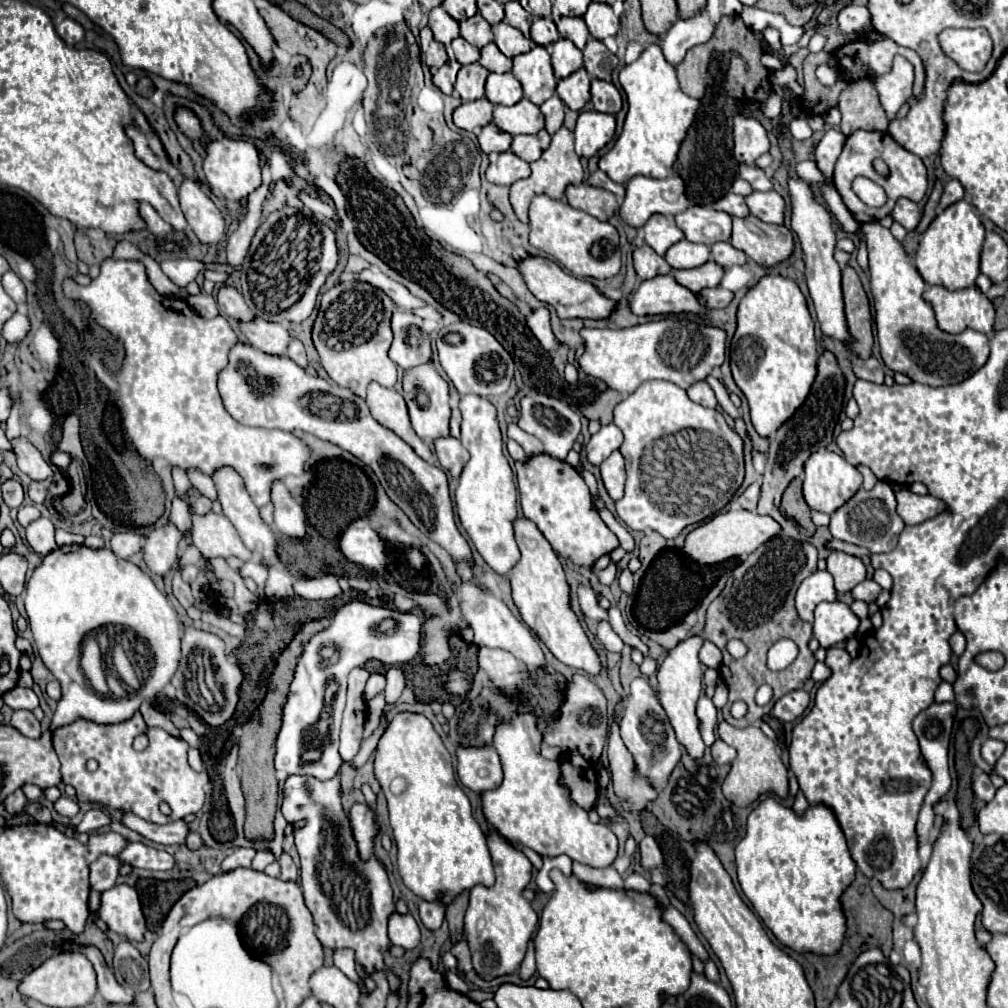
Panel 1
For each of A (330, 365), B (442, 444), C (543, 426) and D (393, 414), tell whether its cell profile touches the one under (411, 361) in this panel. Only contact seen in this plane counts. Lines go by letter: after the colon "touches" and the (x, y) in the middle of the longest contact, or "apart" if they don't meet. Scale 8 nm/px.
A: touches (392, 340)
B: apart
C: apart
D: apart

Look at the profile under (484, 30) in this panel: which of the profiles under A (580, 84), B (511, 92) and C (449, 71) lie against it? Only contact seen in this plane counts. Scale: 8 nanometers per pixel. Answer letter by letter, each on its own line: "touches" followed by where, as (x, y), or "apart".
A: apart
B: apart
C: apart

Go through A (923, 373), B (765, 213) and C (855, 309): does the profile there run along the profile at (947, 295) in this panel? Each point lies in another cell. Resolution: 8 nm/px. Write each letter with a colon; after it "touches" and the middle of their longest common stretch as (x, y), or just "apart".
A: touches (937, 322)
B: apart
C: apart

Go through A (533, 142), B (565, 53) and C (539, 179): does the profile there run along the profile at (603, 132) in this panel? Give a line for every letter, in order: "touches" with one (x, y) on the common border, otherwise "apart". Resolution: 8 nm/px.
A: apart
B: apart
C: touches (574, 145)

